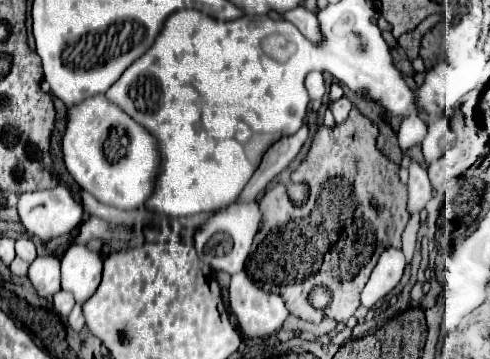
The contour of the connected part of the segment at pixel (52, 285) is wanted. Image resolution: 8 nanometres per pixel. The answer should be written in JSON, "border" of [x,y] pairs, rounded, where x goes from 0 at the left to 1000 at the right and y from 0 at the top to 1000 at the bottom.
{"border":[[[112,710],[96,716],[76,716],[63,744],[55,772],[63,777],[67,799],[84,827],[108,827],[124,805],[124,727]]]}

